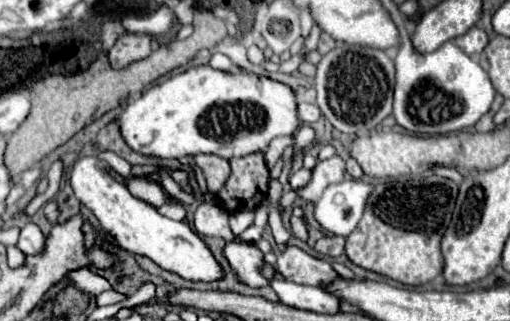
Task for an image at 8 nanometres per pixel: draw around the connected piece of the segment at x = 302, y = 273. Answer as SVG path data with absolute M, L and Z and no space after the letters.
M287 245L279 255L277 271L281 271L287 281L291 281L289 275L297 275L297 279L293 281L303 285L317 285L321 283L321 279L333 279L333 275L337 275L325 259L307 255L303 249L293 245Z

